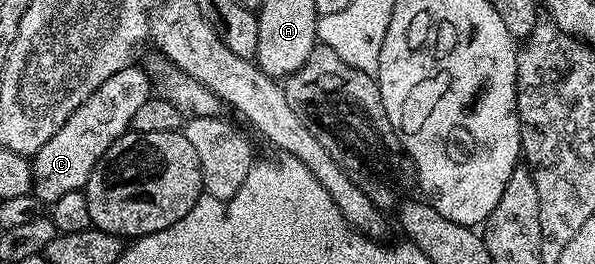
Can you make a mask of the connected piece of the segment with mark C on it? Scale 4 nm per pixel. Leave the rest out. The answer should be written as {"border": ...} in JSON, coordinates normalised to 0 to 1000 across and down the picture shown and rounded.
{"border":[[[220,242],[207,269],[193,269],[193,284],[187,284],[187,299],[180,299],[180,314],[173,314],[173,330],[166,330],[166,345],[160,345],[160,360],[146,375],[146,390],[133,402],[113,451],[113,466],[106,466],[106,481],[99,481],[99,496],[92,496],[92,511],[86,511],[86,527],[79,527],[79,542],[72,542],[72,557],[66,557],[66,572],[55,583],[55,742],[64,746],[71,769],[86,769],[99,754],[99,739],[141,720],[146,678],[153,678],[153,648],[160,648],[160,617],[173,602],[180,557],[187,557],[193,527],[218,500],[227,420],[234,420],[234,405],[240,405],[240,390],[247,390],[252,364],[254,311],[242,258]]]}

